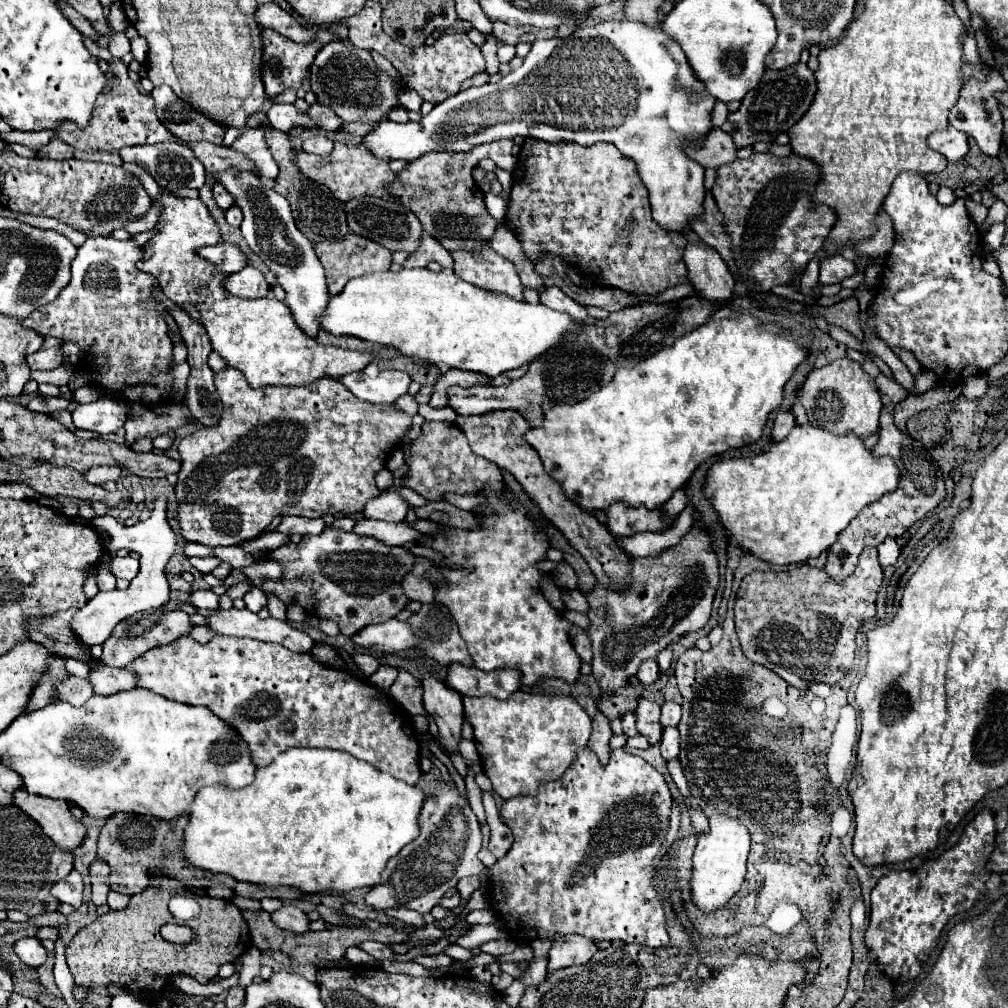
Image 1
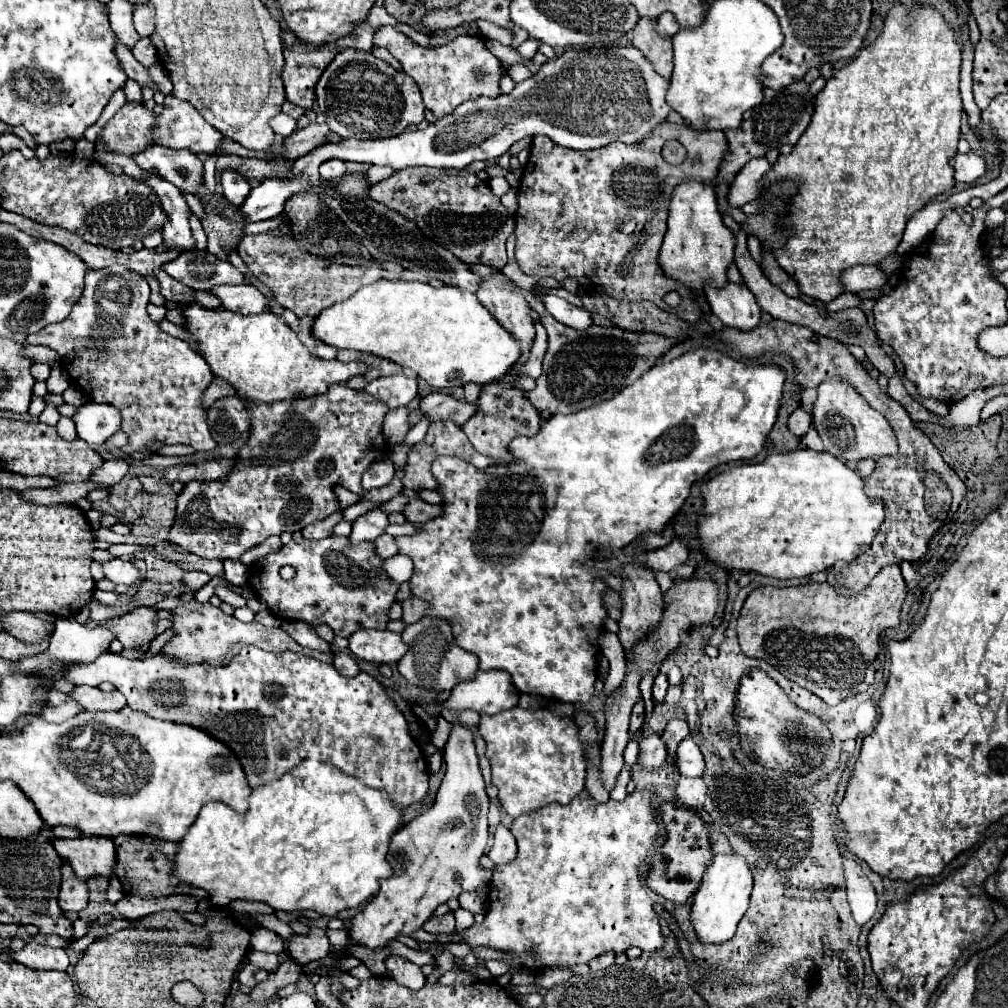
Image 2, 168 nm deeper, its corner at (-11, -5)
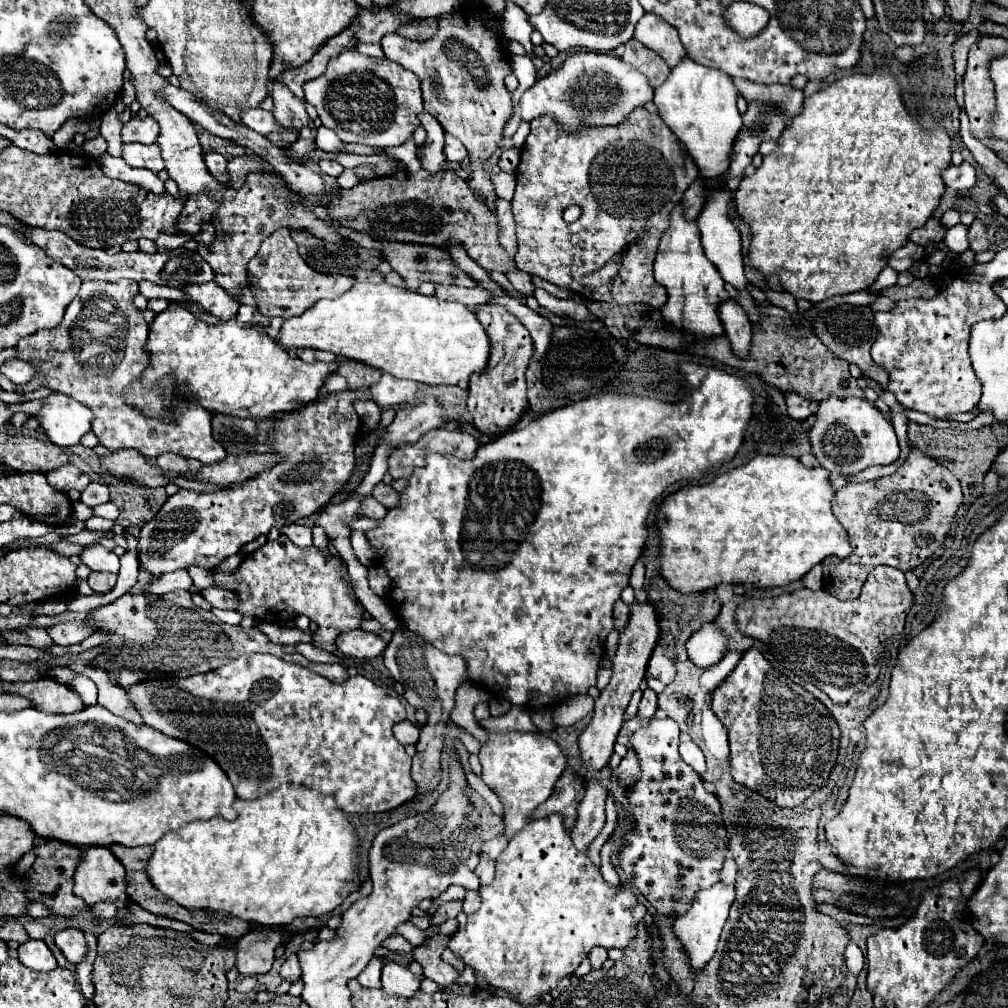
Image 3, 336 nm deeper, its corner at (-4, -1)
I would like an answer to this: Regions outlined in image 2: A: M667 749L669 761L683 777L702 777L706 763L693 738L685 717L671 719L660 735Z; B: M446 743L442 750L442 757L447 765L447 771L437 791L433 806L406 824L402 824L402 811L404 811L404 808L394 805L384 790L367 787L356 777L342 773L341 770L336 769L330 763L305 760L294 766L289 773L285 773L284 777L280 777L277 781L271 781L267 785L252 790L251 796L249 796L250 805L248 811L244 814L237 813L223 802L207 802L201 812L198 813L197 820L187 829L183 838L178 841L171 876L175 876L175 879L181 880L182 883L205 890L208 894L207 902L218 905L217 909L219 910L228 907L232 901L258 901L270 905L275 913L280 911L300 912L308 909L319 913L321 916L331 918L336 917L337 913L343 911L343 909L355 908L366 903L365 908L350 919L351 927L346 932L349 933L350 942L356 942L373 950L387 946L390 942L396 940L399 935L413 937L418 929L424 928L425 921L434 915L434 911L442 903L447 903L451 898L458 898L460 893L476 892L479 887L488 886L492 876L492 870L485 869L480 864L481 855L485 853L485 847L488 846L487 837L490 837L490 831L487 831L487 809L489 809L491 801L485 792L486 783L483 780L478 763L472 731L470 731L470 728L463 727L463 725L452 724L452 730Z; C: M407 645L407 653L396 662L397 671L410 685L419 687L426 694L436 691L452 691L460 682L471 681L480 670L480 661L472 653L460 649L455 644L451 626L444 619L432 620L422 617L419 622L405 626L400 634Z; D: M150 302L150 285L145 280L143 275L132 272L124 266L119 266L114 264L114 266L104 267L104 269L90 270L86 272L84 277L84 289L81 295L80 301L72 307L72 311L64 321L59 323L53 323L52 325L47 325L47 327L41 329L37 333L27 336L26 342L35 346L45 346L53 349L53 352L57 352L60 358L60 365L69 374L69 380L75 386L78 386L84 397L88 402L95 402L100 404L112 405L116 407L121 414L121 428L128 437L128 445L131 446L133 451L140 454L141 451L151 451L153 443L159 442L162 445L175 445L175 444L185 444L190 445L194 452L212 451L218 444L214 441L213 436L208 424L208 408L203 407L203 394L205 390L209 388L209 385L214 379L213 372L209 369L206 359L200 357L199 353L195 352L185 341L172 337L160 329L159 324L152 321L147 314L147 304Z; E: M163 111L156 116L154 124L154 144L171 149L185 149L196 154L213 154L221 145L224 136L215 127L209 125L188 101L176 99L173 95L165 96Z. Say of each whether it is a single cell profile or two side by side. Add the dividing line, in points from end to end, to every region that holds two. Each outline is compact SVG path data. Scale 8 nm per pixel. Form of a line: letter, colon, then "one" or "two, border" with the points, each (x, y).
A: two, border (689, 736), (676, 748), (674, 764)
B: two, border (402, 824), (391, 837), (385, 857), (391, 874), (379, 882), (378, 890), (365, 902)
C: one
D: one
E: one

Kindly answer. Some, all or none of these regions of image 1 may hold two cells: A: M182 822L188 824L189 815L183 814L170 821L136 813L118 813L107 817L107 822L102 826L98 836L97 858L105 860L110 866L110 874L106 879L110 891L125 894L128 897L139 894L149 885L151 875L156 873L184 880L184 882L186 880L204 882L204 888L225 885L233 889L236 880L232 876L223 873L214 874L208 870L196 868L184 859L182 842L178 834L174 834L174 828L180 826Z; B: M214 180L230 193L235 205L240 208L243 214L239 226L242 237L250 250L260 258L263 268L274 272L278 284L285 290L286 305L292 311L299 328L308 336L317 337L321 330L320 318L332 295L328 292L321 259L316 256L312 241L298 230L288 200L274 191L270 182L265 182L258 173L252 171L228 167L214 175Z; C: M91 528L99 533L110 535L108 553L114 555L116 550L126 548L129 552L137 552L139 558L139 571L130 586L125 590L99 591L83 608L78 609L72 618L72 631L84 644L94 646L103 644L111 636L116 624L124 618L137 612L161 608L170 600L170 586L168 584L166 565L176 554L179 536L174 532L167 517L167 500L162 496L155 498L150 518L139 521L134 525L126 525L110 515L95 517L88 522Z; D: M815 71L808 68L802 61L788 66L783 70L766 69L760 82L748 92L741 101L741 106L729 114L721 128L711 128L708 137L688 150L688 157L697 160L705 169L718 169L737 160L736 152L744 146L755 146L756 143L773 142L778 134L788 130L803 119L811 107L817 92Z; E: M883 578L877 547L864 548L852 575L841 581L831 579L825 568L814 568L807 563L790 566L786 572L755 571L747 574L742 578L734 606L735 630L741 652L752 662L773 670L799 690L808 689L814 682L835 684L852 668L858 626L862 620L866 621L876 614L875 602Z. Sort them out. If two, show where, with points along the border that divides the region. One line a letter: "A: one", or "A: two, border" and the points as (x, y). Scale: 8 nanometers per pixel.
A: one
B: one
C: one
D: two, border (720, 128), (731, 137), (733, 143), (738, 148)
E: one

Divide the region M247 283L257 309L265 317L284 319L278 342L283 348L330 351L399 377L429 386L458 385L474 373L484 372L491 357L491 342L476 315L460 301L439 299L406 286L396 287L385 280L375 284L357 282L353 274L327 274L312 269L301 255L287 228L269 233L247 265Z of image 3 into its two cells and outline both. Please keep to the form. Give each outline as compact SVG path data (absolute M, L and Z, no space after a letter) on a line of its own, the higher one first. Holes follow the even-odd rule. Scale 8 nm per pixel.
M280 228L264 238L256 255L248 262L247 283L262 315L287 320L299 317L321 299L337 299L345 291L349 291L357 283L357 279L353 274L327 274L312 269L299 255L290 230Z
M385 280L377 284L357 282L337 299L321 299L299 317L285 320L277 340L283 348L292 352L301 348L330 351L336 356L355 359L393 377L416 381L418 384L455 386L460 381L469 382L474 373L484 372L491 357L492 345L488 333L468 308L460 301L445 301L436 295L422 294L406 286L396 287Z

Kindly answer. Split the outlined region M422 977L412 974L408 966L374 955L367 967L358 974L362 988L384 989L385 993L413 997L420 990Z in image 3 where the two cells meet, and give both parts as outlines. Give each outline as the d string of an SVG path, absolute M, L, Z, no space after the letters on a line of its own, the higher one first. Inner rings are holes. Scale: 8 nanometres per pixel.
M374 955L367 967L358 974L357 980L362 988L381 988L381 969L384 966L385 958Z
M392 960L385 961L381 969L381 989L391 995L413 997L420 990L421 979L412 974L408 966Z

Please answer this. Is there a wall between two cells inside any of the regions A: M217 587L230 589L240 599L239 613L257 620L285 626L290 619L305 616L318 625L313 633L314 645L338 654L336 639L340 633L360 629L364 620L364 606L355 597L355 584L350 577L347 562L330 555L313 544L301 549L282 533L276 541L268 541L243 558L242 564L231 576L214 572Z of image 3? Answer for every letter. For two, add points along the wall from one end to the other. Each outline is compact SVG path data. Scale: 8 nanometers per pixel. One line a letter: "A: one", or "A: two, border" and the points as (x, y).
A: one

